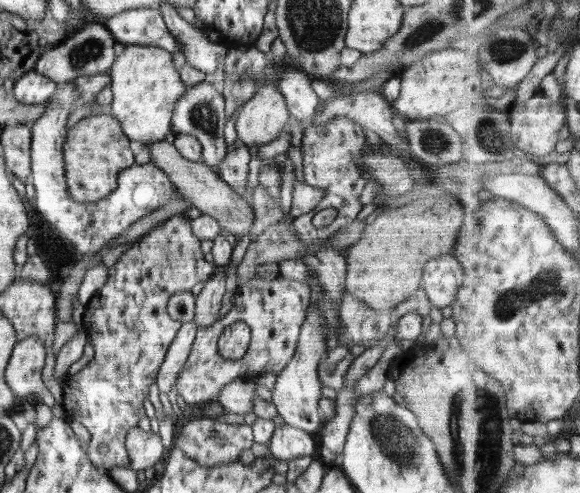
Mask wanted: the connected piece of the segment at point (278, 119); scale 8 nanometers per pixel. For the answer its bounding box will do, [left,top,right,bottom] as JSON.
[235,84,288,146]

